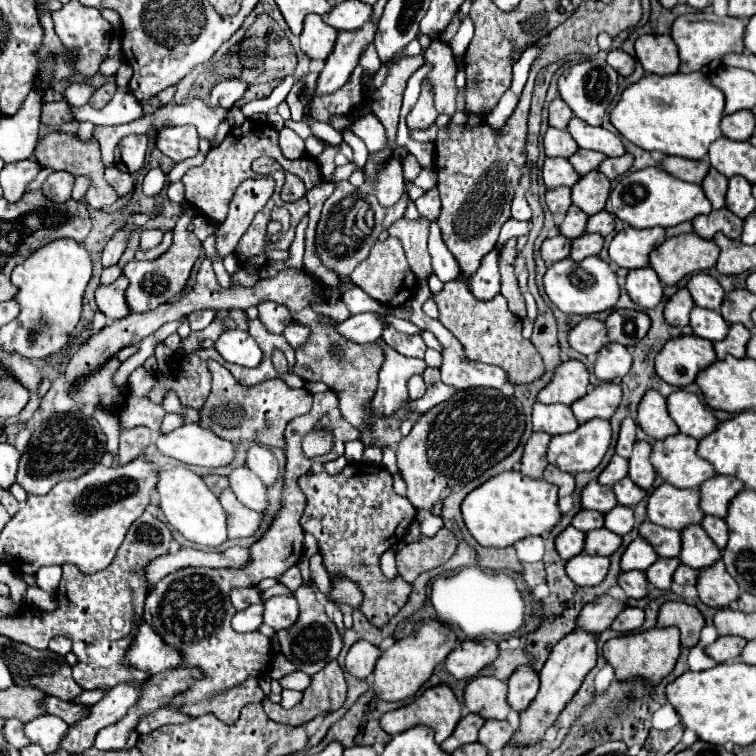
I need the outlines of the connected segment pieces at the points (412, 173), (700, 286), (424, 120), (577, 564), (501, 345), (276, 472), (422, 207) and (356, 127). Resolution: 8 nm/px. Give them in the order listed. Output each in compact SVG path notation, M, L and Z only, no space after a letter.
M406 157L404 161L402 161L402 165L404 165L404 177L418 177L418 173L420 173L420 163L414 159L414 157Z
M696 273L688 281L688 289L690 289L696 305L700 305L704 309L712 309L712 311L720 309L720 305L724 301L724 295L726 295L724 289L720 287L720 283L706 273Z
M422 81L422 91L410 113L406 115L406 125L410 131L422 131L434 125L438 117L438 111L434 107L434 93L432 85L428 81Z
M580 553L566 563L568 577L580 587L594 587L604 581L610 569L610 557L594 557Z
M456 279L444 283L444 289L434 295L434 301L440 309L438 321L462 343L468 359L502 367L514 385L538 381L546 373L542 355L536 351L536 347L532 347L530 341L522 337L522 321L512 315L502 295L496 295L492 301L478 301L472 297L466 283Z
M254 445L248 451L248 461L246 461L248 469L254 471L264 485L274 485L276 479L280 477L280 469L278 469L278 461L272 455L272 451L268 447L262 445Z
M432 187L430 191L426 191L418 201L414 201L420 215L426 217L428 221L436 221L440 215L440 197L438 197L438 189Z
M368 113L362 119L352 119L346 129L352 131L356 137L360 137L366 143L370 153L372 151L380 151L384 147L384 143L388 143L384 125L372 113Z

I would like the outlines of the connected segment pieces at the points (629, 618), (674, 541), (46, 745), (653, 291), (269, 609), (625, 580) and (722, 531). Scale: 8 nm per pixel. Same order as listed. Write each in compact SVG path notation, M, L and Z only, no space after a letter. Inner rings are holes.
M626 607L626 611L622 611L614 623L612 629L620 631L620 633L632 633L636 629L640 629L644 623L644 611L638 607Z
M644 521L640 525L640 535L656 549L662 559L680 555L680 531Z
M42 715L26 723L26 737L40 745L46 753L56 753L60 749L60 739L68 733L68 725L56 715Z
M652 267L630 271L626 279L626 291L642 309L656 307L662 301L662 283Z
M292 595L272 597L270 601L264 603L264 623L276 631L292 627L292 623L296 623L298 615L300 615L298 603Z
M628 571L618 577L618 585L632 599L642 599L648 595L648 579L642 571Z
M704 517L702 529L712 537L712 541L720 549L726 547L726 543L728 543L728 525L726 525L724 519L720 519L720 517Z

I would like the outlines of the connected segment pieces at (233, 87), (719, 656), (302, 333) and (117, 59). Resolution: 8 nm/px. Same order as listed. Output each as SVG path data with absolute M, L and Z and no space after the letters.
M226 79L222 83L218 83L212 93L210 93L210 99L208 103L212 107L224 107L224 109L230 109L232 105L236 105L236 101L246 93L248 89L248 83L240 81L240 79Z
M718 637L712 645L706 647L706 653L716 663L726 663L728 659L738 659L746 641L742 637Z
M290 323L290 325L286 327L286 331L284 331L284 337L288 339L288 343L290 343L294 349L298 349L298 347L302 347L302 345L308 341L310 329L306 329L306 327L298 325L298 323Z
M120 54L107 58L107 60L100 64L99 72L105 77L115 75L120 65L123 63L122 59L123 57Z

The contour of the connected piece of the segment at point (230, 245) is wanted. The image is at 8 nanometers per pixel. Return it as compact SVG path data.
M246 179L234 193L230 201L230 211L224 223L214 231L216 237L216 255L224 257L232 253L240 237L246 233L254 215L266 205L274 193L274 181L270 179Z

